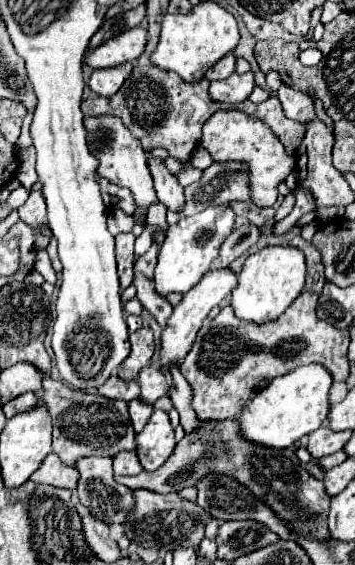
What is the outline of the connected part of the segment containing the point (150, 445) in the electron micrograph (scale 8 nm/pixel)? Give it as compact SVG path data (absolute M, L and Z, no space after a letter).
M155 409L145 429L137 435L137 457L145 471L161 467L175 449L175 435L167 411Z

